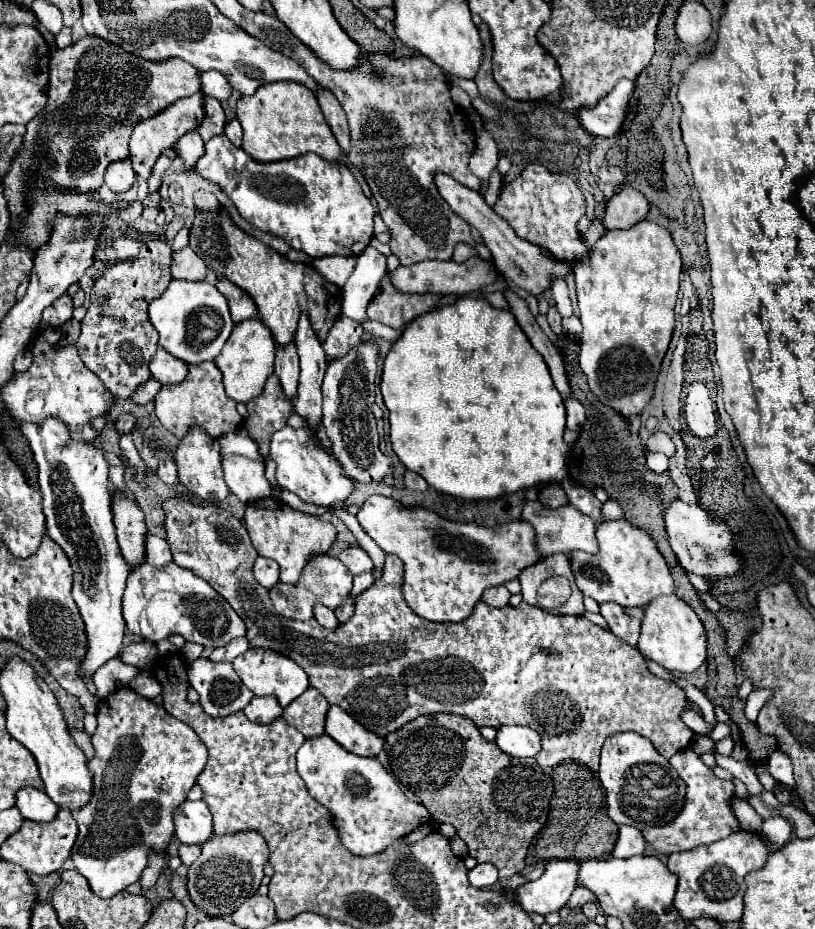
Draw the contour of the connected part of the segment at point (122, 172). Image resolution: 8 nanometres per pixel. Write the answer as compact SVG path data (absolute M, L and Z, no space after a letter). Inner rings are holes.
M121 159L121 161L113 161L107 167L105 173L105 185L113 191L113 193L121 193L127 191L135 181L135 171L131 169L131 159Z

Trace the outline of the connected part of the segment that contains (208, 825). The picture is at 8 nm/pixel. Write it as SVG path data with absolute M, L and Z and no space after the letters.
M185 801L173 813L175 835L181 843L203 845L213 835L213 819L205 801Z

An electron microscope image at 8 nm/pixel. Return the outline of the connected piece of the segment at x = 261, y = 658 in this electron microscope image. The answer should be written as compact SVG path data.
M249 647L243 655L235 657L233 667L237 675L241 677L241 681L247 685L247 689L251 689L255 695L275 695L281 707L287 707L293 699L297 699L309 687L307 673L303 671L303 667L297 665L293 659L281 653L275 653L271 649Z

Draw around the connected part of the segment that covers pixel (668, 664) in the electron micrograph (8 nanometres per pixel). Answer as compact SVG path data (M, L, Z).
M677 595L657 597L645 607L637 649L647 661L655 661L657 665L673 673L689 675L705 663L705 657L707 657L705 645L707 645L707 635L705 635L703 623L695 615L695 611Z

